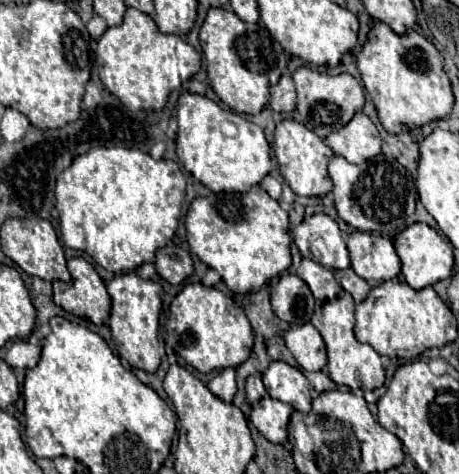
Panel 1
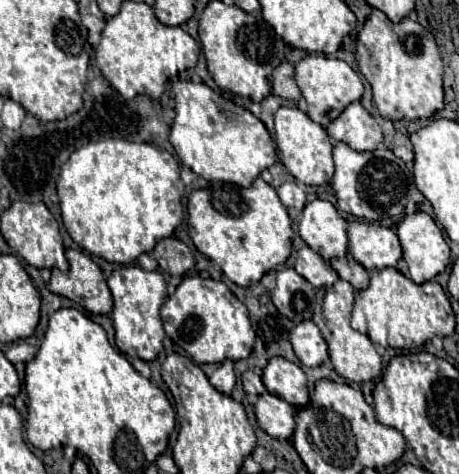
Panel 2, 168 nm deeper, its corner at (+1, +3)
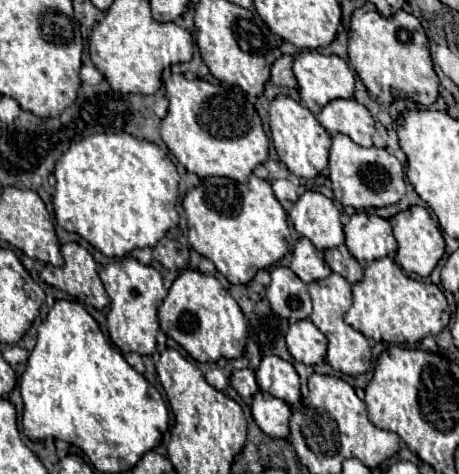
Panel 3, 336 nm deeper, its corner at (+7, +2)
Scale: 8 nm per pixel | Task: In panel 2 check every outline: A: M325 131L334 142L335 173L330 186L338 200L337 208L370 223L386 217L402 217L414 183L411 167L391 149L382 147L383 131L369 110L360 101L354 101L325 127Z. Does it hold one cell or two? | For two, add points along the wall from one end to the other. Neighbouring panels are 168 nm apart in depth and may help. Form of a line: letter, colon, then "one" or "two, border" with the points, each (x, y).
A: two, border (334, 143), (345, 142), (360, 152), (381, 147)

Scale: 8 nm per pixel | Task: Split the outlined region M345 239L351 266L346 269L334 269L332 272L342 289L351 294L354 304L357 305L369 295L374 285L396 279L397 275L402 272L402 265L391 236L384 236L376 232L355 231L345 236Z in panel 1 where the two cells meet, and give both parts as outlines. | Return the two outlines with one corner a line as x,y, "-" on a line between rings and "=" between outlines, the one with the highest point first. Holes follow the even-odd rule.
355,231
345,236
345,239
350,255
350,268
372,286
396,279
402,272
401,260
391,236
=
353,268
334,269
332,272
342,289
351,294
356,305
360,304
369,295
373,287
372,284
367,283
358,274
355,274

